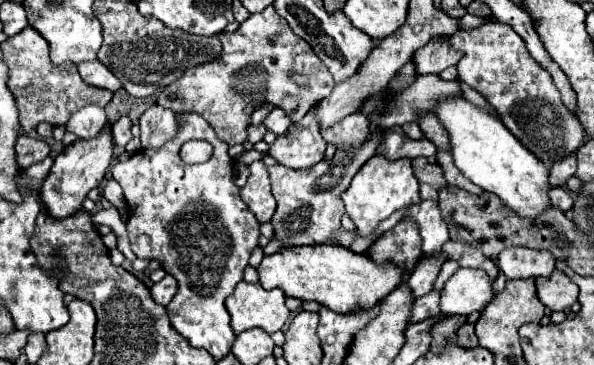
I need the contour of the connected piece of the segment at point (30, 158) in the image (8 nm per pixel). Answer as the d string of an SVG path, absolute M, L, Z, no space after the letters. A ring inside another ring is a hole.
M24 134L16 142L16 156L18 156L18 164L22 168L42 162L48 154L50 154L50 146L40 138L32 138L32 136Z

